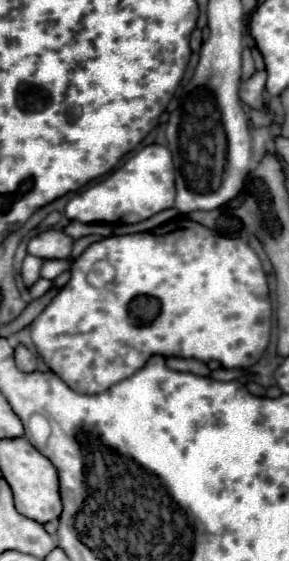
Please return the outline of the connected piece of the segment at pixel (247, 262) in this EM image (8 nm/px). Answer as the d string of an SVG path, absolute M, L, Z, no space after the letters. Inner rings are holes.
M180 218L176 224L174 222L166 222L150 232L138 232L138 234L126 234L126 236L108 236L100 242L94 242L90 244L78 260L74 260L72 268L70 268L70 280L68 284L52 298L52 302L46 306L46 310L30 324L30 330L32 330L32 342L38 350L38 354L44 358L44 362L48 364L48 368L60 376L74 392L80 392L80 394L102 394L106 392L112 384L132 376L136 370L140 370L146 360L154 354L160 354L160 356L180 356L180 358L196 358L196 360L202 360L202 362L208 362L208 360L216 360L220 362L224 368L250 368L252 364L256 364L262 356L262 352L268 348L268 340L270 340L270 314L272 314L272 308L270 308L270 300L268 300L268 284L266 284L266 276L262 272L262 264L256 256L256 252L248 246L246 240L242 238L224 238L224 236L218 236L218 234L212 234L212 230L208 230L206 226L202 226L200 222L194 222L190 218ZM96 264L110 264L114 268L114 276L110 282L106 282L104 286L96 288L94 286L94 276L90 278L90 272L94 270ZM136 296L152 296L152 298L158 298L162 300L162 312L160 316L154 318L152 324L136 324L132 318L130 318L130 302L132 298Z

